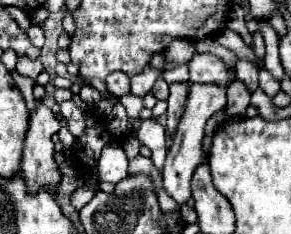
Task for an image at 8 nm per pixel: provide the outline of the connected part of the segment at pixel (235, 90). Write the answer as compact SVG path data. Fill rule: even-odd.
M239 80L231 82L227 86L227 116L229 118L241 118L245 116L245 108L249 106L249 98L251 98L251 92L247 90L247 86Z

